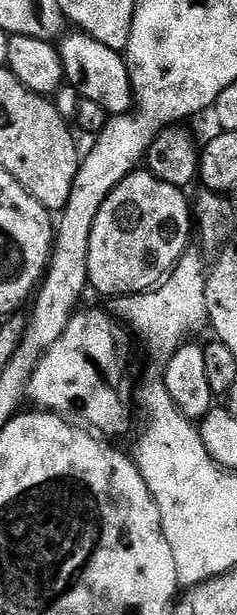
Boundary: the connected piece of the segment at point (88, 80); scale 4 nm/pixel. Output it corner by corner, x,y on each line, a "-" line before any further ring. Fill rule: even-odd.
81,32
73,33
64,35
62,42
57,43
69,85
76,88
77,93
87,101
95,101
105,108
107,115
131,113
136,99
134,85
130,82
130,67
127,66
125,57
119,51
108,48
108,44
100,44
100,40

